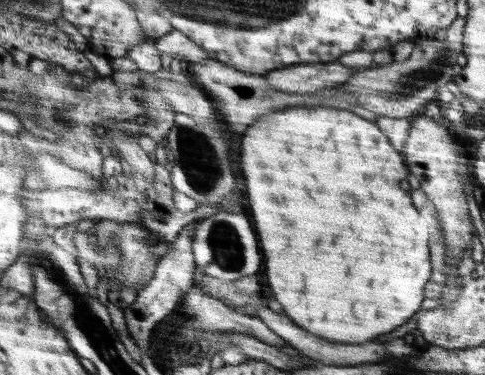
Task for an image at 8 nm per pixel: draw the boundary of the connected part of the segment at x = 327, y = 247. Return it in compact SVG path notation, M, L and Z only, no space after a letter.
M285 108L275 114L259 118L243 136L241 142L240 164L242 176L247 184L247 200L253 212L255 230L259 234L261 250L265 254L265 266L267 266L267 280L271 284L271 290L275 292L277 302L283 306L283 312L303 330L313 332L317 336L323 336L333 342L349 344L349 342L365 342L373 340L379 334L391 332L397 326L405 324L425 300L423 288L426 288L427 280L431 276L433 268L430 260L430 250L427 248L427 232L423 232L421 216L417 208L413 208L411 192L413 191L407 182L407 168L403 164L403 158L397 150L392 148L387 136L373 124L373 117L357 116L349 110L335 110L335 108Z

